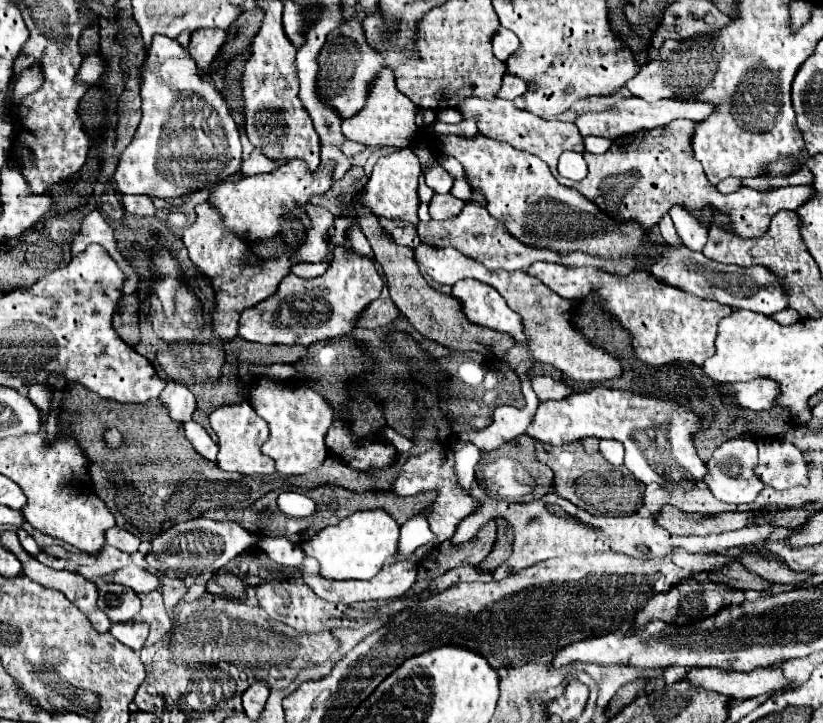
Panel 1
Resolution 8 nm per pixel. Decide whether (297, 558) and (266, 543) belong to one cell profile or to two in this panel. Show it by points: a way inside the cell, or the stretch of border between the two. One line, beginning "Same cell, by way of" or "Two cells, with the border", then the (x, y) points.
Same cell, by way of (291, 558), (287, 550)

